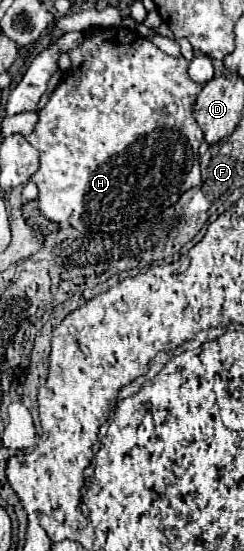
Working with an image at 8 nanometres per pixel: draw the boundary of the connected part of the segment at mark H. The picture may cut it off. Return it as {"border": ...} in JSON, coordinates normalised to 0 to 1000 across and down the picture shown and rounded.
{"border":[[[389,51],[357,58],[348,76],[283,94],[299,120],[275,127],[283,134],[258,138],[250,152],[225,160],[225,167],[201,174],[201,185],[176,192],[160,203],[160,221],[143,225],[135,240],[111,247],[111,258],[135,261],[160,272],[160,290],[168,290],[168,309],[127,319],[127,330],[160,341],[160,381],[184,396],[217,403],[275,403],[324,421],[480,421],[488,414],[537,414],[570,403],[619,399],[643,388],[660,388],[676,377],[709,374],[750,348],[775,341],[807,338],[824,330],[816,316],[816,261],[832,258],[832,240],[816,236],[783,189],[799,185],[799,174],[824,167],[824,152],[791,149],[766,134],[775,113],[758,105],[709,105],[660,94],[627,76],[594,73],[586,65],[529,58],[512,51]]]}

